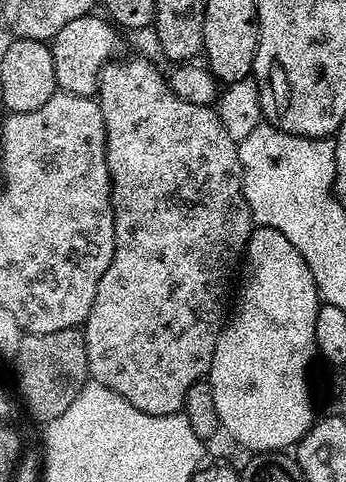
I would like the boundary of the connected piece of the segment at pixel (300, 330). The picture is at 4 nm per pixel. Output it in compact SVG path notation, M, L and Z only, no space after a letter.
M256 226L253 229L251 236L248 237L248 244L242 262L245 267L248 265L248 271L244 274L244 287L241 288L240 295L237 298L235 295L234 305L231 307L224 328L218 336L218 344L214 344L214 360L210 364L206 380L212 385L214 405L218 408L218 420L225 435L228 433L238 445L245 446L248 452L284 452L299 443L314 421L314 415L312 415L312 386L308 383L308 369L312 366L312 358L317 357L314 324L322 305L322 299L320 293L316 291L314 276L310 272L306 260L302 260L302 252L298 252L298 248L294 248L294 244L290 244L290 240L286 240L286 236L282 236L282 232L278 232L274 228Z

